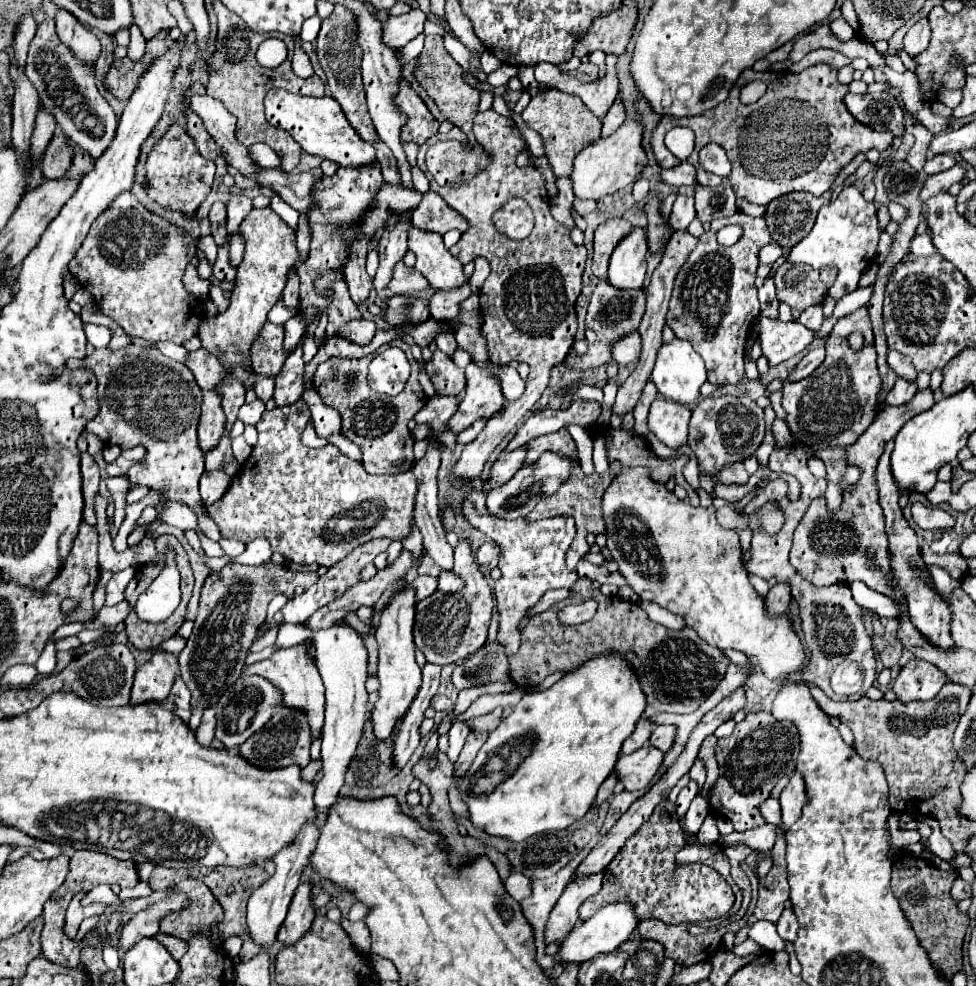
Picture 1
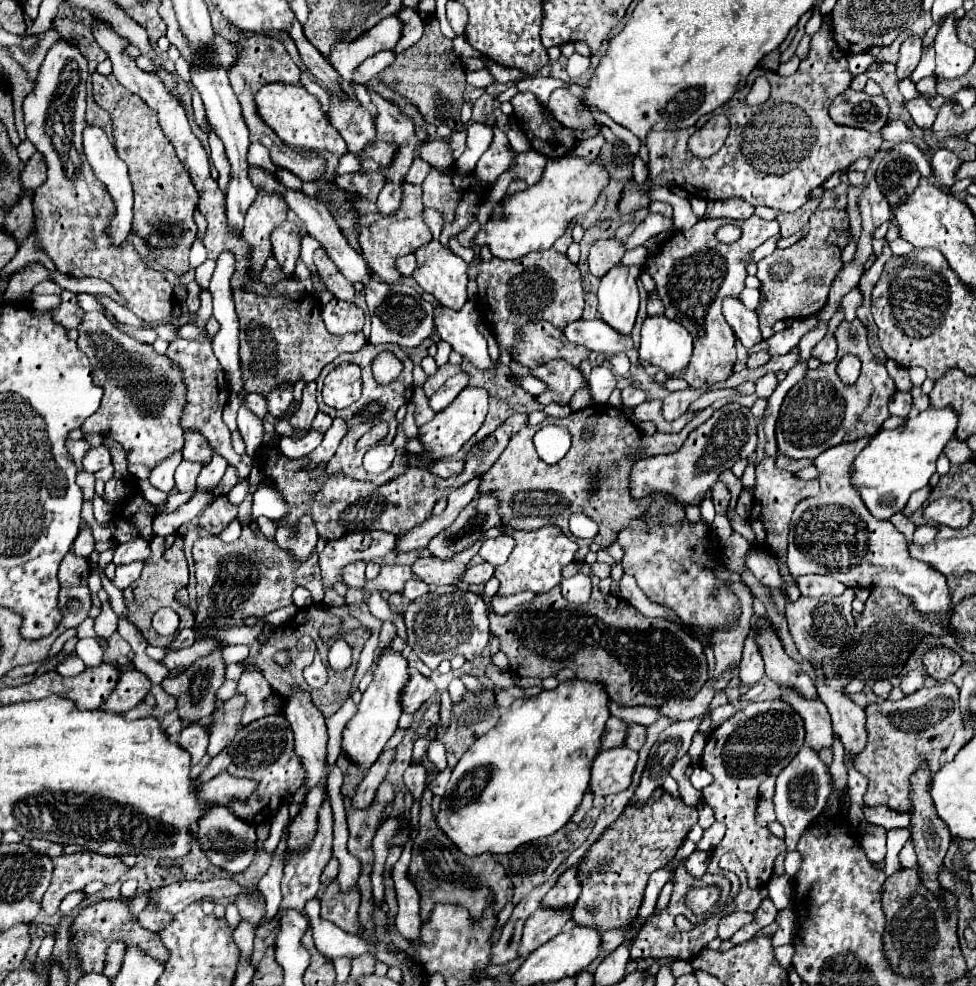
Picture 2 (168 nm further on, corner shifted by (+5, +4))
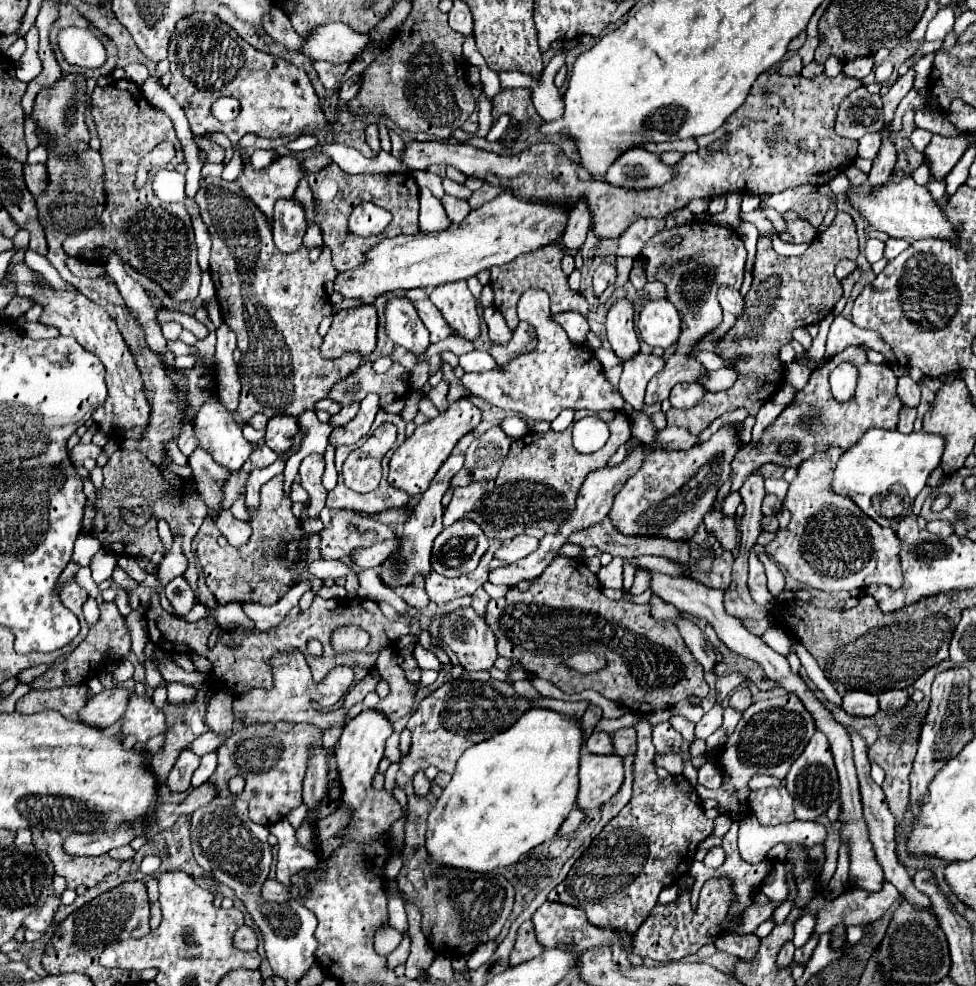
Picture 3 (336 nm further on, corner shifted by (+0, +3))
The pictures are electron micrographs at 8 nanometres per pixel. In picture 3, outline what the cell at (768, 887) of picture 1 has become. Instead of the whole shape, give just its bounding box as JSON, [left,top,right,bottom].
[716,934,760,960]

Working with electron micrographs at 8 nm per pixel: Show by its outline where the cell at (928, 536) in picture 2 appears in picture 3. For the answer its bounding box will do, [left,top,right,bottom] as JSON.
[926,520,954,538]

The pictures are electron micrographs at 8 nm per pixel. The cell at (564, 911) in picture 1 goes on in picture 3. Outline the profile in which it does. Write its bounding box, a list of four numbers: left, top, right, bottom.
[510,922,542,966]

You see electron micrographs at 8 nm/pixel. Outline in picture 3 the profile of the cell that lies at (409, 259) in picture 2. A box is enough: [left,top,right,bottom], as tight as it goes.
[334,190,568,306]

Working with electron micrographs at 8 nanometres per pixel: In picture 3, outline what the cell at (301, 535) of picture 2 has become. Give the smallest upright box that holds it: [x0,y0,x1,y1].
[300,454,328,516]

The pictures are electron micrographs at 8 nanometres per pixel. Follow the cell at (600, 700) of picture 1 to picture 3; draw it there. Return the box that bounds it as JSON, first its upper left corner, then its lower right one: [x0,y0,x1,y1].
[426,708,584,874]

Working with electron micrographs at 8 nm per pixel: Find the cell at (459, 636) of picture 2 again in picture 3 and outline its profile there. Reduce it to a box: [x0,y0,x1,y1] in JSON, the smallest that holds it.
[434,606,498,670]

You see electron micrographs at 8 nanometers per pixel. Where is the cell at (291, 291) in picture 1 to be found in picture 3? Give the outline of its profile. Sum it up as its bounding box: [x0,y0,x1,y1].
[272,198,306,254]

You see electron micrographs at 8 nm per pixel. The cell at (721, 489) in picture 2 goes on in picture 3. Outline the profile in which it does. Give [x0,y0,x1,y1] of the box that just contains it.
[704,510,736,550]

